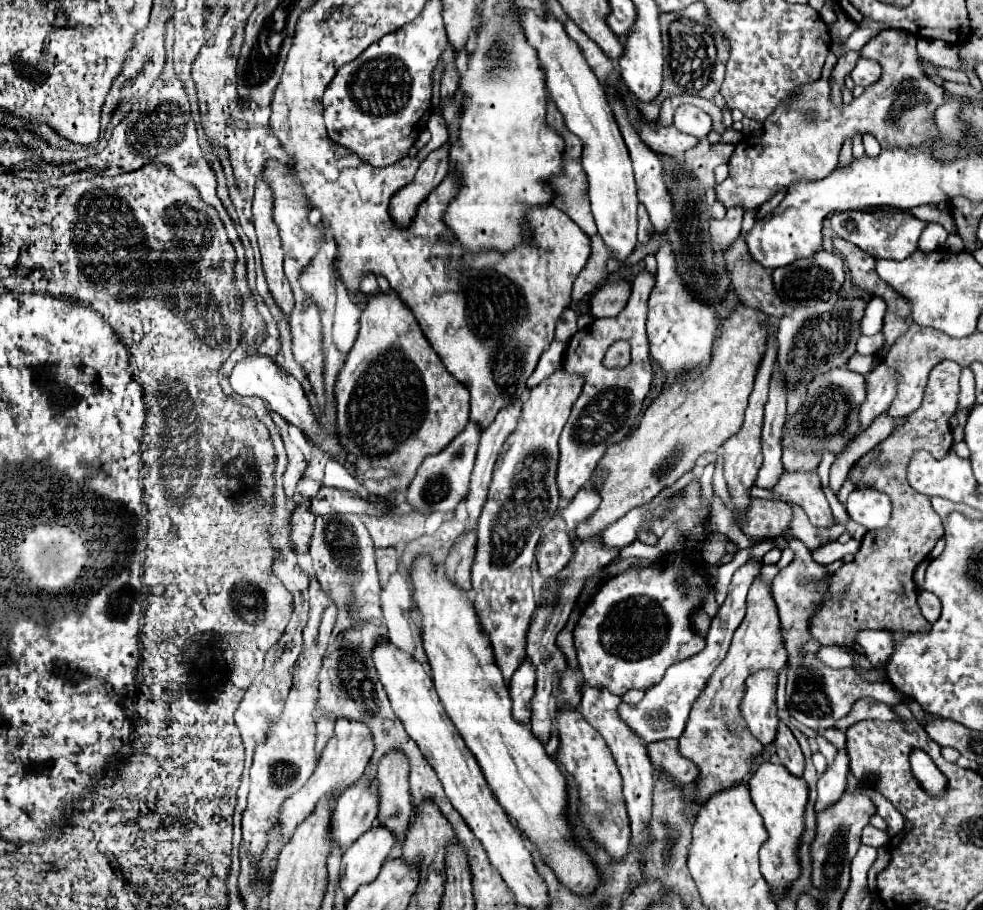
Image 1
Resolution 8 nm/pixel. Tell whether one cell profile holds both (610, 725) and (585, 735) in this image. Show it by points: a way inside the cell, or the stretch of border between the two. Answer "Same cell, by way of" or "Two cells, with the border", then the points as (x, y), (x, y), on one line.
Two cells, with the border (580, 710), (580, 716), (583, 716), (584, 720), (591, 724), (607, 742), (613, 759), (619, 768), (619, 773), (621, 773), (622, 780)

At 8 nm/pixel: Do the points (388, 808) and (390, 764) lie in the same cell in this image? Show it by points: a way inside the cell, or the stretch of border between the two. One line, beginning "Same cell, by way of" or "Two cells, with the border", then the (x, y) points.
Same cell, by way of (392, 786)

